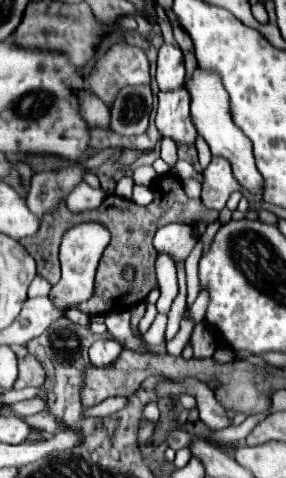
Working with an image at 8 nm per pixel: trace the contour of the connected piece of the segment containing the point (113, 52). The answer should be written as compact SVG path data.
M116 42L104 56L96 58L86 84L88 90L112 108L122 88L150 84L150 62L142 48L128 42Z

